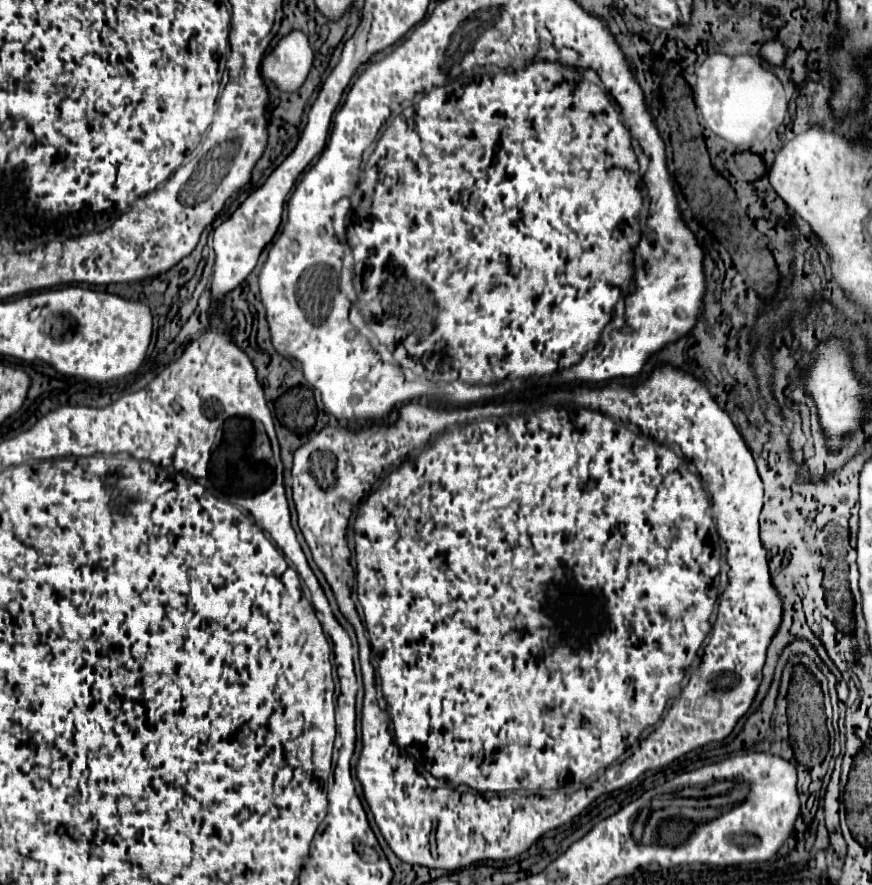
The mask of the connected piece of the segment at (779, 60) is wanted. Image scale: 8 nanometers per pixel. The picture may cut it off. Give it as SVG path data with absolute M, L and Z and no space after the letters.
M766 42L764 48L762 48L762 58L768 62L768 64L774 64L774 66L780 66L784 64L784 58L786 58L786 50L780 42Z

